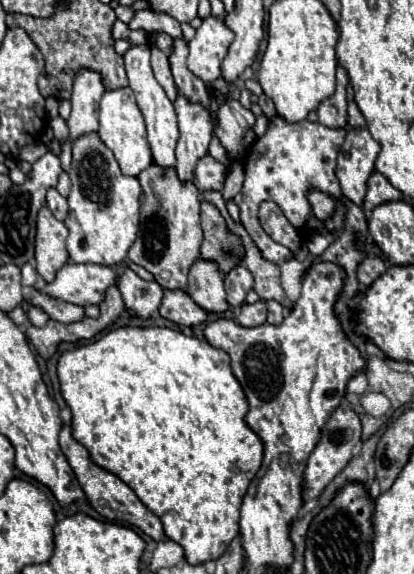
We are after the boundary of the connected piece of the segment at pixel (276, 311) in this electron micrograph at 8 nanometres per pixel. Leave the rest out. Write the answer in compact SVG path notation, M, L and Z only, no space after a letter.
M267 300L267 308L269 308L269 316L267 316L267 322L269 324L279 324L281 320L283 320L283 306L279 304L279 302L275 302L275 300Z

